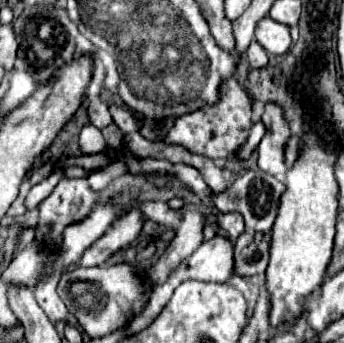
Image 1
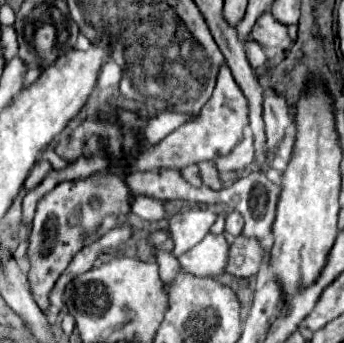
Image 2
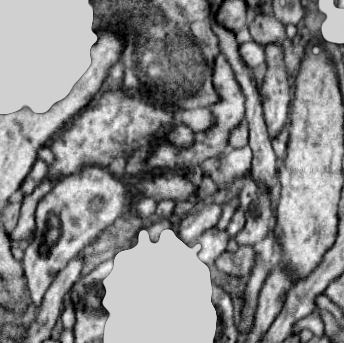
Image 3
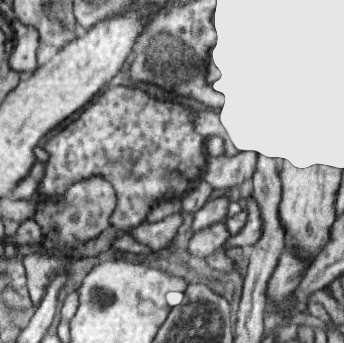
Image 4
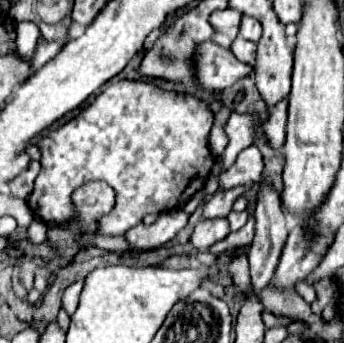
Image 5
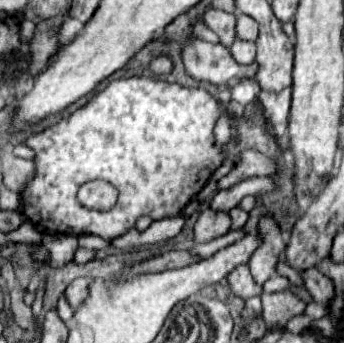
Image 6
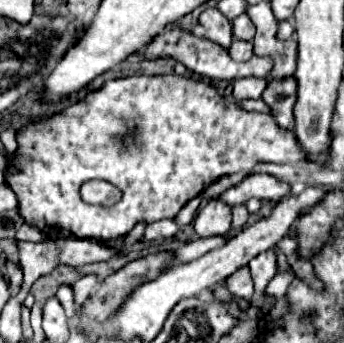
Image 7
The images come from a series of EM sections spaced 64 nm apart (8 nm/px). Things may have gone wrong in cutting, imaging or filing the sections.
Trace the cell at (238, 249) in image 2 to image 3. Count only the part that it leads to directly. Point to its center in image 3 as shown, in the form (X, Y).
(241, 263)

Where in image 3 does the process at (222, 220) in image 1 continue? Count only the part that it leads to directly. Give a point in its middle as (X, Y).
(237, 222)

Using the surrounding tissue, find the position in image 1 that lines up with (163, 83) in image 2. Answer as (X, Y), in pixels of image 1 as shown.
(163, 83)

